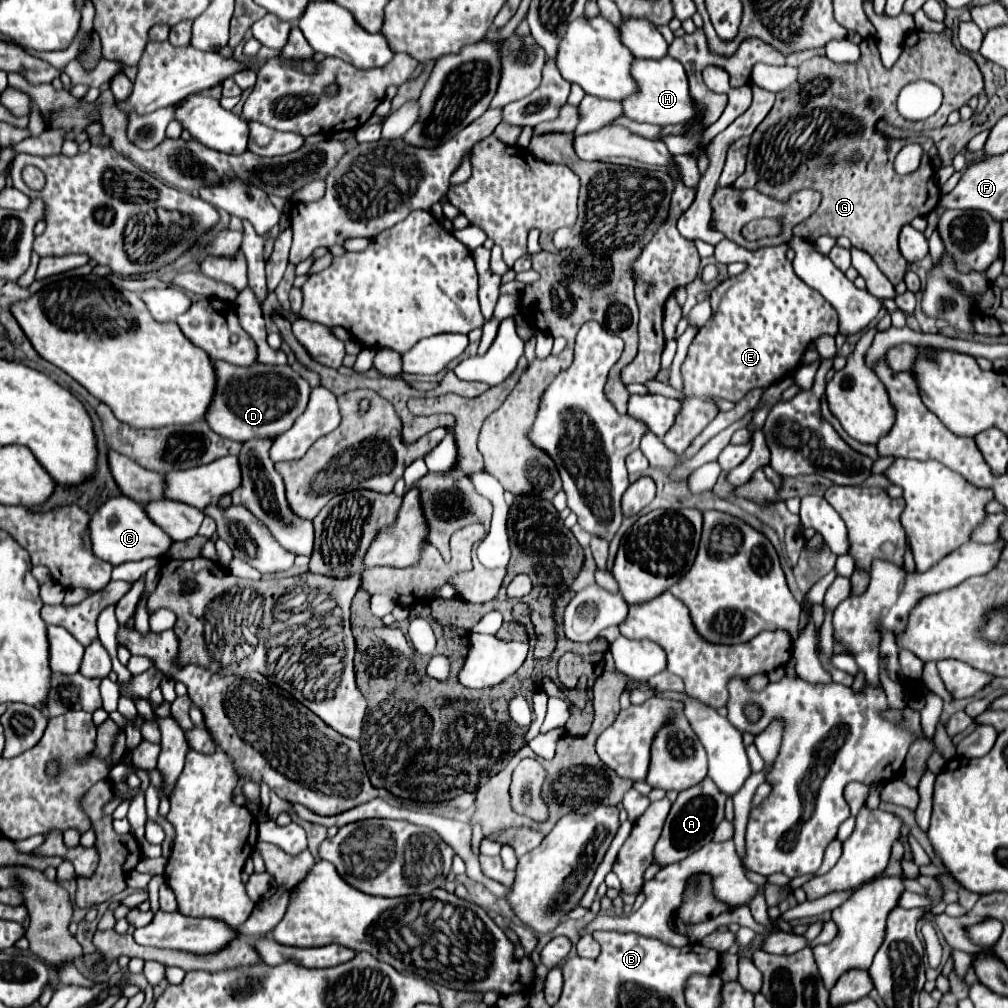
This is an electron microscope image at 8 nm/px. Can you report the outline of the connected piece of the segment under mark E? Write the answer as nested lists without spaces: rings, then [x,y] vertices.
[[[724,238],[716,250],[716,260],[742,260],[747,267],[740,276],[728,278],[718,284],[710,296],[712,302],[712,316],[694,336],[688,356],[682,364],[682,378],[684,378],[684,396],[688,400],[682,402],[682,412],[676,418],[676,424],[663,438],[664,444],[681,456],[692,441],[716,418],[718,408],[706,400],[706,396],[718,396],[726,400],[740,400],[752,388],[766,388],[776,380],[784,378],[790,370],[798,368],[800,356],[810,346],[810,342],[818,340],[824,334],[838,334],[838,314],[830,302],[826,302],[816,290],[806,286],[800,278],[796,278],[790,260],[786,258],[786,244],[766,246],[754,251],[746,250],[738,244]]]

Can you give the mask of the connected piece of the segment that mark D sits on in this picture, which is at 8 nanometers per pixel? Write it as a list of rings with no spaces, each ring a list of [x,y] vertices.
[[[212,362],[216,370],[216,394],[204,420],[216,434],[246,442],[250,438],[276,438],[292,428],[294,420],[304,412],[310,396],[308,382],[290,366],[232,366],[228,362]]]

